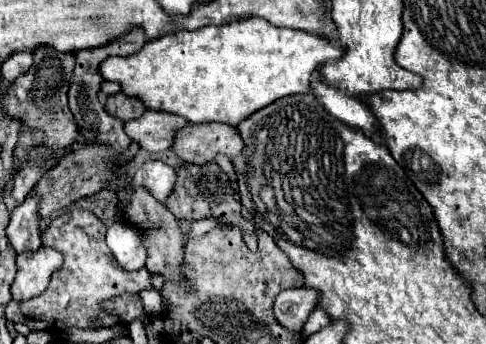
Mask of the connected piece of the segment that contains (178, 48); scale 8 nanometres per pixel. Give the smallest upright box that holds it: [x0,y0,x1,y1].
[98,18,344,126]

